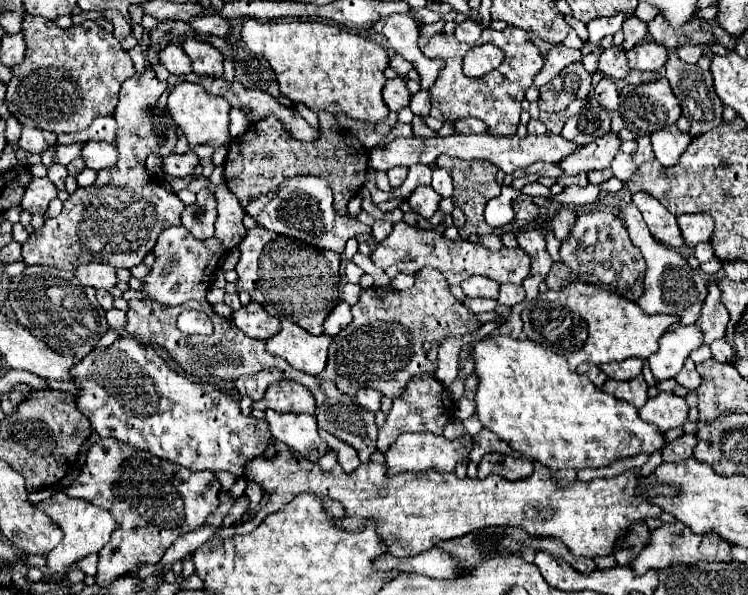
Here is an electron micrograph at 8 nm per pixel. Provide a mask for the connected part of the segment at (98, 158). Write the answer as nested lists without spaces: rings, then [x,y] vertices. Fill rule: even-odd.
[[[85,142],[81,148],[81,158],[87,168],[91,170],[103,170],[115,164],[117,150],[109,142]]]

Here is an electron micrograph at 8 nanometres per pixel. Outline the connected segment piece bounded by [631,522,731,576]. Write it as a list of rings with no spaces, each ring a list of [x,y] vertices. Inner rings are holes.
[[[675,522],[675,524],[663,524],[661,528],[651,532],[651,544],[639,552],[639,556],[631,562],[631,568],[635,574],[645,574],[647,570],[653,568],[667,568],[675,564],[695,564],[695,562],[721,562],[721,560],[731,560],[731,542],[721,538],[715,532],[707,534],[695,534],[691,532],[685,524]]]

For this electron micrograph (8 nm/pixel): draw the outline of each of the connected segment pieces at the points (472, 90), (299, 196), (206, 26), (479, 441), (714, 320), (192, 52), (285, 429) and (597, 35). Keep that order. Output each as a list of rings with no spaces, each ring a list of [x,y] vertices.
[[[485,28],[479,44],[495,44],[505,52],[505,60],[499,68],[493,72],[481,76],[481,78],[467,78],[461,70],[463,56],[470,48],[468,44],[459,42],[455,36],[449,34],[435,34],[431,38],[419,38],[419,48],[427,58],[443,58],[447,60],[443,72],[439,74],[439,80],[429,88],[431,94],[431,106],[439,108],[443,118],[453,122],[461,118],[479,118],[487,124],[487,134],[491,136],[513,136],[517,132],[519,114],[521,114],[521,102],[527,92],[527,88],[533,84],[533,78],[543,68],[543,54],[539,48],[531,42],[529,34],[519,28],[505,28],[503,32],[495,32]]]
[[[317,176],[289,178],[283,184],[279,184],[273,192],[253,198],[245,206],[245,212],[259,226],[263,226],[271,232],[291,236],[291,238],[299,238],[305,244],[311,244],[311,246],[317,246],[317,248],[327,248],[327,250],[333,250],[333,252],[339,252],[339,254],[343,252],[345,242],[349,238],[355,238],[357,234],[363,234],[363,232],[371,232],[359,220],[353,220],[349,216],[339,216],[333,210],[331,188],[323,178],[317,178]]]
[[[197,16],[193,22],[193,28],[199,34],[213,34],[213,36],[227,36],[227,32],[231,32],[231,24],[229,20],[221,18],[221,16]]]
[[[483,428],[479,434],[473,436],[473,448],[469,452],[469,460],[479,464],[481,458],[489,452],[501,452],[501,454],[515,454],[507,442],[499,440],[493,432],[489,432],[487,428]]]
[[[709,284],[709,294],[703,302],[701,316],[697,322],[703,328],[705,344],[711,344],[713,340],[723,338],[727,322],[729,322],[729,312],[721,302],[721,290],[717,284]]]
[[[187,38],[183,42],[183,50],[191,58],[191,66],[195,74],[201,76],[223,76],[223,54],[207,42],[199,42],[195,38]]]
[[[267,410],[267,422],[271,436],[289,446],[293,454],[309,462],[317,462],[327,454],[327,442],[317,434],[317,422],[311,414],[279,414]]]
[[[617,14],[611,18],[595,18],[587,24],[589,28],[589,44],[599,44],[599,40],[603,36],[615,34],[617,30],[621,30],[621,24],[627,20],[629,14]]]

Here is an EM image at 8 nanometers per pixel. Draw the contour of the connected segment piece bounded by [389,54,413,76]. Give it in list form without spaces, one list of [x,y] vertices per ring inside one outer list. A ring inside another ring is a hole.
[[[395,54],[393,58],[391,58],[391,62],[389,62],[389,66],[399,74],[399,76],[405,76],[413,66],[411,66],[411,62],[407,62],[403,56],[399,56],[399,54]]]

